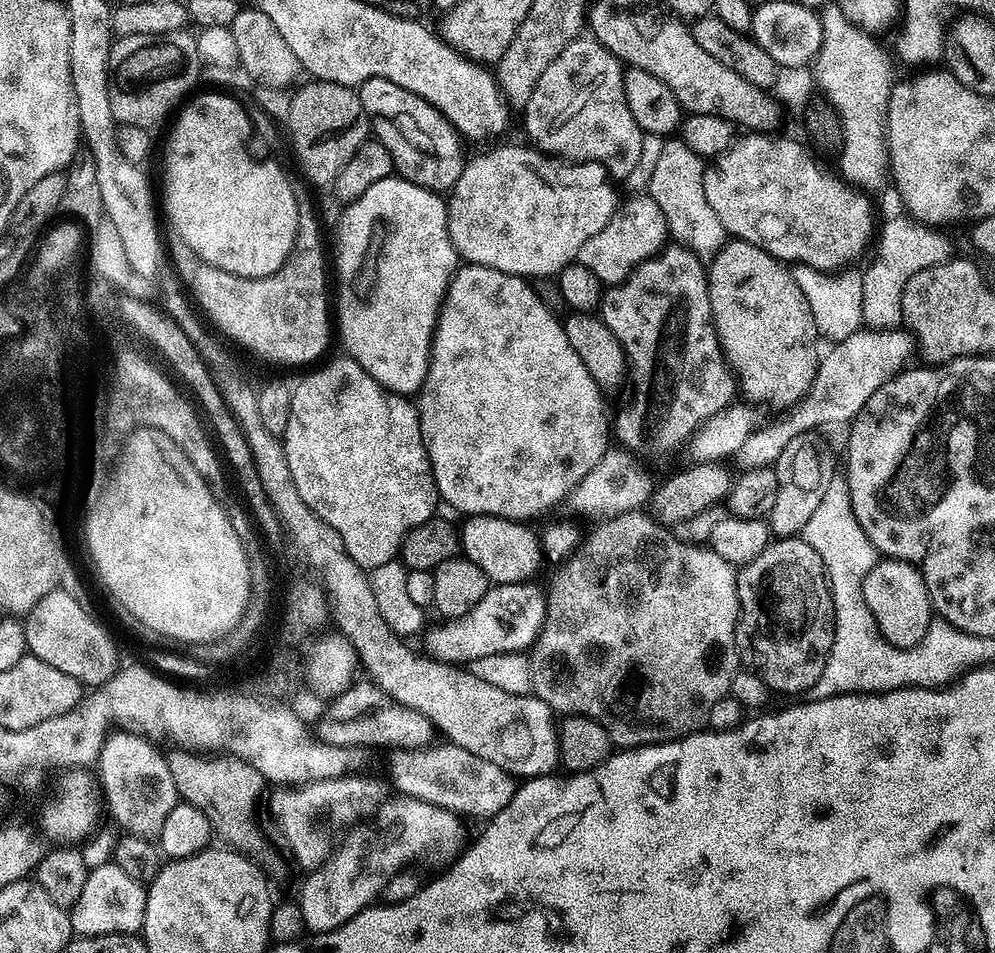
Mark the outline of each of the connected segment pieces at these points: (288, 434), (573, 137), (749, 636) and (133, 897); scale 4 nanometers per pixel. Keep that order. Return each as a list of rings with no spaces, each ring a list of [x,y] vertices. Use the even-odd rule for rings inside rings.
[[[340,354],[337,360],[323,364],[313,367],[309,371],[313,372],[309,376],[302,377],[292,388],[290,414],[282,433],[286,462],[290,466],[290,474],[294,478],[294,486],[298,486],[298,494],[302,494],[306,506],[314,509],[318,518],[322,518],[322,522],[326,522],[330,526],[334,526],[334,530],[338,530],[338,534],[354,562],[358,562],[360,567],[365,570],[371,570],[397,559],[404,536],[437,515],[436,504],[441,503],[440,491],[436,489],[430,458],[422,438],[419,407],[409,397],[400,396],[396,392],[387,392],[378,381],[370,378],[370,374],[366,374],[366,370],[362,370],[362,366],[358,366],[356,360],[347,354]]]
[[[595,38],[584,39],[572,40],[570,46],[566,46],[566,50],[562,50],[562,54],[558,54],[558,58],[554,58],[554,62],[546,66],[527,104],[523,105],[524,128],[533,140],[529,141],[539,151],[553,158],[563,158],[568,162],[595,162],[608,171],[609,177],[626,178],[632,173],[634,166],[638,166],[638,158],[642,158],[642,142],[646,134],[638,126],[638,122],[634,122],[630,106],[626,106],[625,65]]]
[[[799,535],[785,536],[783,538],[773,539],[766,546],[766,550],[762,550],[762,554],[758,554],[758,558],[754,558],[754,562],[743,565],[736,574],[736,589],[738,590],[738,598],[740,599],[740,617],[736,623],[736,654],[739,663],[745,669],[755,672],[764,680],[768,690],[773,692],[800,692],[807,693],[808,689],[818,682],[818,678],[822,675],[822,670],[826,666],[826,658],[830,658],[830,650],[834,646],[834,602],[832,595],[828,589],[828,577],[824,575],[824,563],[818,554],[818,550],[814,550],[814,546],[810,546]]]
[[[109,862],[91,869],[78,902],[70,909],[72,931],[77,937],[139,933],[144,926],[147,897],[145,885],[134,882],[116,864]]]

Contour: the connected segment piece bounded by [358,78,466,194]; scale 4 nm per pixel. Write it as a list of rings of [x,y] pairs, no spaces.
[[[369,78],[358,86],[358,91],[370,121],[371,135],[390,150],[395,175],[432,192],[444,194],[451,190],[466,163],[465,145],[454,125],[430,102],[402,90],[402,86],[394,86],[386,78]]]

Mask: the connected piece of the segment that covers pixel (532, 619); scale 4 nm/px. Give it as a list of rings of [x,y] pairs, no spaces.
[[[536,582],[523,584],[497,584],[489,587],[488,592],[478,602],[478,606],[464,617],[457,620],[445,619],[432,633],[429,631],[427,655],[434,660],[445,660],[447,664],[467,665],[474,660],[481,660],[487,656],[510,656],[524,654],[532,648],[540,632],[544,629],[544,620],[548,614],[548,601],[545,589],[542,590]]]

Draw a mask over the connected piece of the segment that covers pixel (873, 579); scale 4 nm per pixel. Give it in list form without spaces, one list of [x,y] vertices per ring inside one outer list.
[[[881,559],[870,570],[870,574],[866,574],[862,594],[885,642],[902,649],[912,648],[918,642],[922,642],[934,613],[923,571],[917,565],[915,568],[904,560]]]

